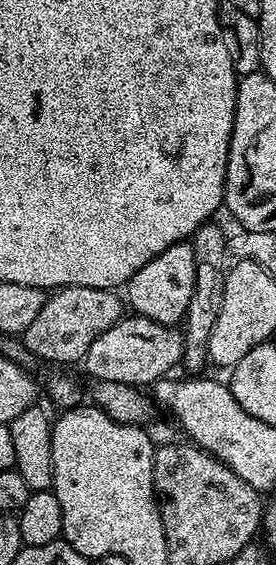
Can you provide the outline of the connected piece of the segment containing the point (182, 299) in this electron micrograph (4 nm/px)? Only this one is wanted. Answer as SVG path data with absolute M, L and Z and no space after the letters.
M191 242L175 243L166 248L158 257L146 261L138 273L126 284L126 303L135 314L162 324L163 327L175 328L183 320L190 305L190 293L194 293L194 273L196 262Z

